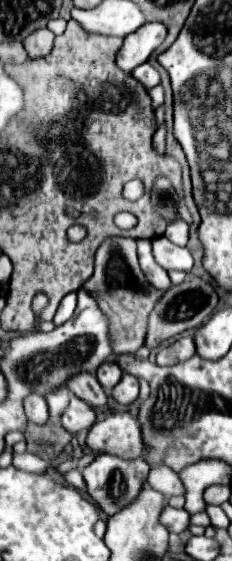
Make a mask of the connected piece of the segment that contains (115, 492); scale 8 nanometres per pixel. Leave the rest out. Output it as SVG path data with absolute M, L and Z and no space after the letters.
M100 454L100 456L96 456L96 460L92 464L88 464L84 468L82 474L84 474L84 480L88 484L90 498L98 504L98 508L102 512L112 516L114 512L120 512L120 508L128 506L134 500L136 492L140 492L140 484L148 476L148 470L150 470L150 466L142 458L124 460L124 458L118 458L118 456L112 456L112 454Z

